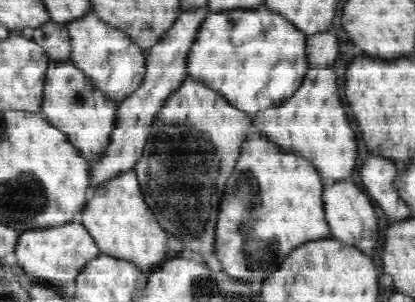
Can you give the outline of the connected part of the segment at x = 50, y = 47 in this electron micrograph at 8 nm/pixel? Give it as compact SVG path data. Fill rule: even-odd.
M50 20L40 27L35 27L31 38L44 48L51 60L68 61L72 44L65 24Z

